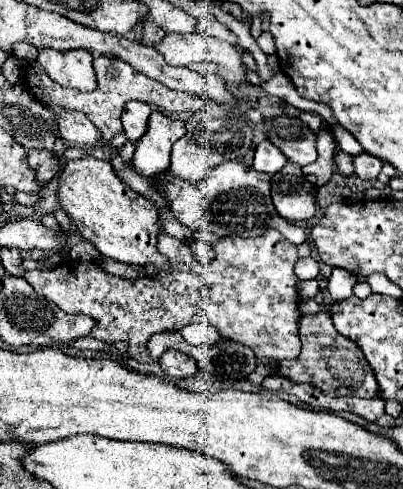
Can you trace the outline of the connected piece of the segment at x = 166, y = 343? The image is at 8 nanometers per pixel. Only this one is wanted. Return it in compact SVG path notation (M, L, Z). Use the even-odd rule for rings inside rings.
M160 332L160 334L154 334L148 342L148 350L150 350L150 356L154 360L158 360L166 350L178 350L186 356L192 356L196 362L198 362L198 370L200 370L200 346L190 346L182 336L180 332Z

